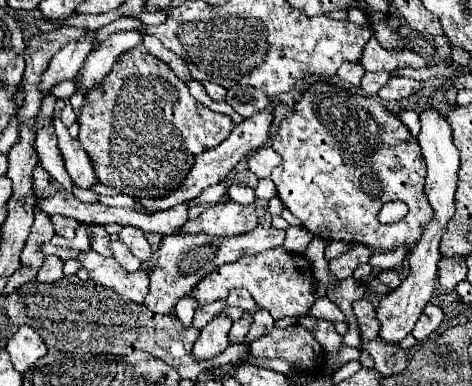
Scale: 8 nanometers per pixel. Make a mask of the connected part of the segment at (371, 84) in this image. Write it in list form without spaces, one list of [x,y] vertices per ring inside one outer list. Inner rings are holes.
[[[365,72],[365,76],[361,78],[361,90],[369,96],[377,96],[381,86],[387,84],[389,78],[391,76],[387,72]]]

